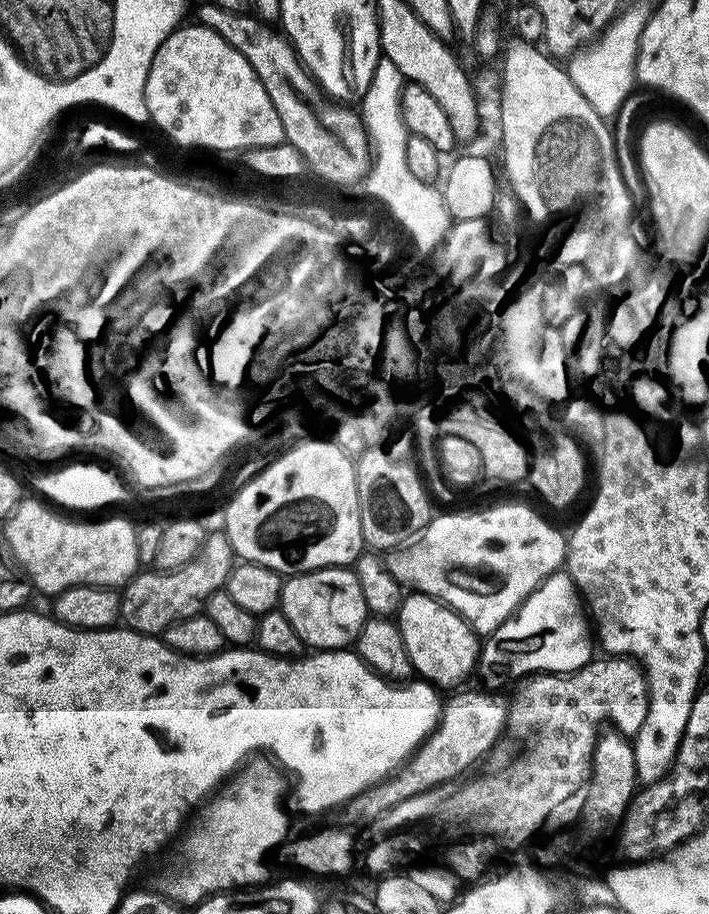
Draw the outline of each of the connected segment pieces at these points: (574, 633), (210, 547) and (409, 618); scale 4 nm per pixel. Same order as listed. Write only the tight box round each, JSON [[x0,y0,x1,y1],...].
[[488,570,593,674],[118,530,234,637],[394,590,478,690]]

